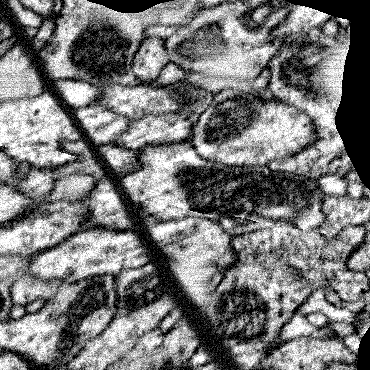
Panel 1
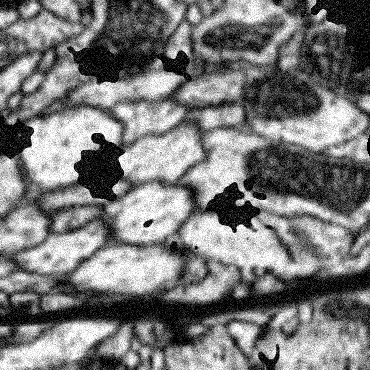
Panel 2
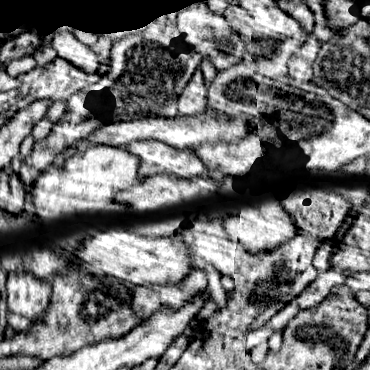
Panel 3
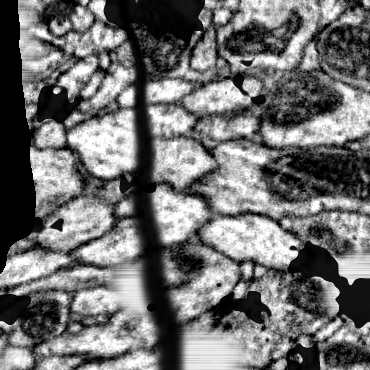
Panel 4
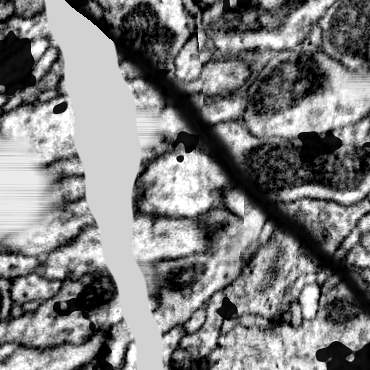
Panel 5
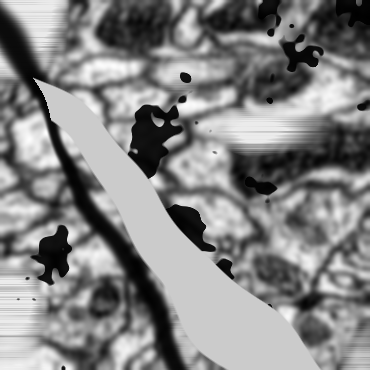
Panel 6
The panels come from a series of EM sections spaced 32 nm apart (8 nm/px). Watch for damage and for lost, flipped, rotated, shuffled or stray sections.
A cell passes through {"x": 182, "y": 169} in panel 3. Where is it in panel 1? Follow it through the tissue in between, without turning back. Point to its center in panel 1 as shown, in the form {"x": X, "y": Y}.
{"x": 97, "y": 125}

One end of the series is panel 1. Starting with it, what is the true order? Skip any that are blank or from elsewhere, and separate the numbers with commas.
1, 6, 5, 4, 2, 3

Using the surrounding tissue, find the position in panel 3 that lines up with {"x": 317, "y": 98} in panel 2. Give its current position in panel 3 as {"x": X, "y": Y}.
{"x": 329, "y": 113}

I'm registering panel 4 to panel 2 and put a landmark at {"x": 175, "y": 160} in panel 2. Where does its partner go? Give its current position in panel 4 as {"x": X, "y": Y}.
{"x": 189, "y": 165}

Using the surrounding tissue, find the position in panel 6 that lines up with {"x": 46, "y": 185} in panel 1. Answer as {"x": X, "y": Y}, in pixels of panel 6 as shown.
{"x": 49, "y": 188}

